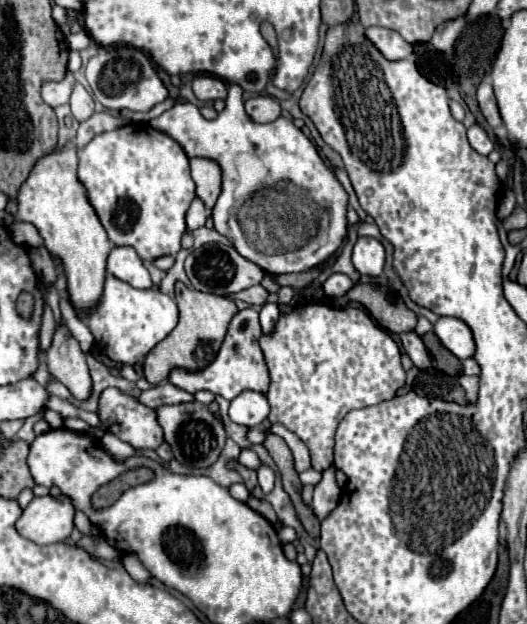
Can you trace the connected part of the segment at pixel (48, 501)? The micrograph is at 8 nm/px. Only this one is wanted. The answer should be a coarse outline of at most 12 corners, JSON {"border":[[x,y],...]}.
{"border":[[70,497],[32,499],[16,529],[38,545],[70,537]]}

